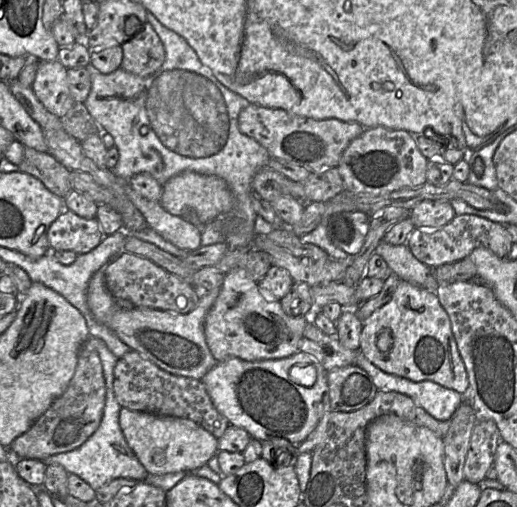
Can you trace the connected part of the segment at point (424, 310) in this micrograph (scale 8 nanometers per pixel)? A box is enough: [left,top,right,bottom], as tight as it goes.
[359,280,469,394]

